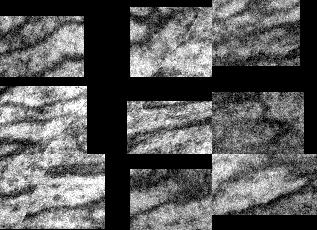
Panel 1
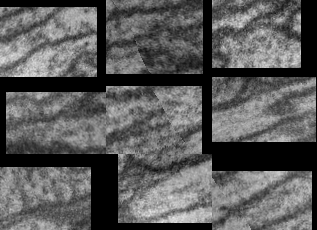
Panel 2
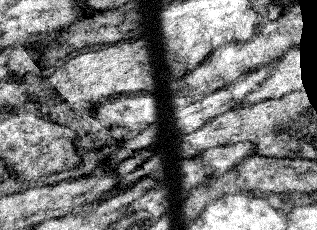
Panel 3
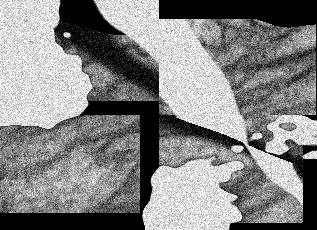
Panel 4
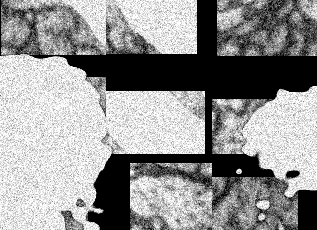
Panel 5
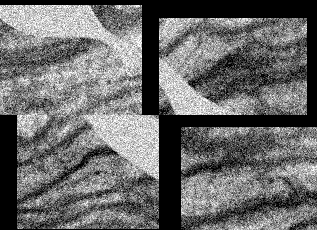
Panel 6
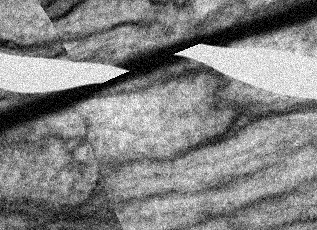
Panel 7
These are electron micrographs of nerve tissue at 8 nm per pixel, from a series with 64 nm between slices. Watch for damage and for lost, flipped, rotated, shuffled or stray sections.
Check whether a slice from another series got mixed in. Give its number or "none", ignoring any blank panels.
5

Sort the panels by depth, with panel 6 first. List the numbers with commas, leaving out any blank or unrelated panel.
6, 1, 2, 7, 4, 3

